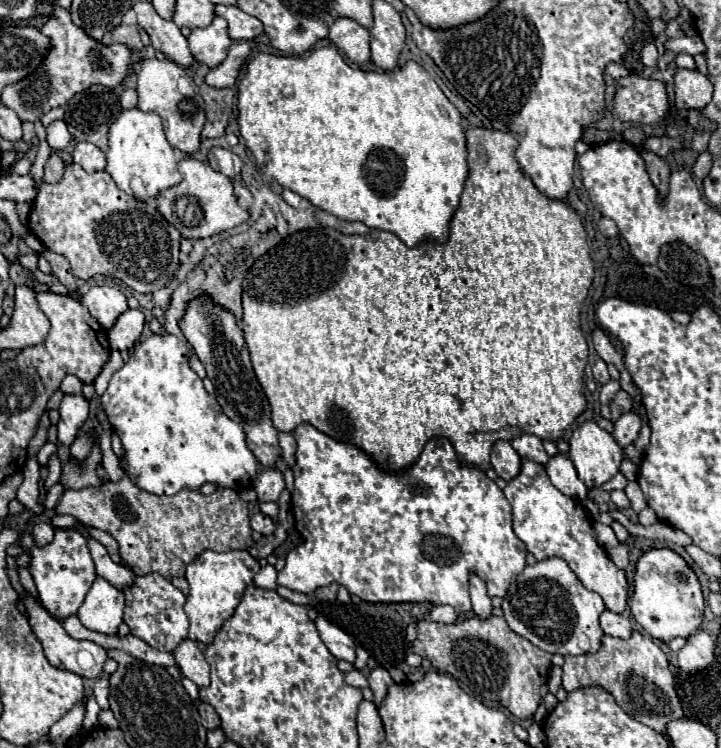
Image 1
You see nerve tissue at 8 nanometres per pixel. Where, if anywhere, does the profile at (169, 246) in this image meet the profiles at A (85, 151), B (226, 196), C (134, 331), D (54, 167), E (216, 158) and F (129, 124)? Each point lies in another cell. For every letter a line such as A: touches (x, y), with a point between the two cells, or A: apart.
A: touches (85, 170)
B: touches (167, 220)
C: apart
D: touches (59, 180)
E: apart
F: touches (125, 191)

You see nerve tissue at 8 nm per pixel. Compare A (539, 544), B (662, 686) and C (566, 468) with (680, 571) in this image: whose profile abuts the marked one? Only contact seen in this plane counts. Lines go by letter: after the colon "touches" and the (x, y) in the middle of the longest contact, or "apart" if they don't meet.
A: touches (629, 596)
B: touches (650, 636)
C: apart

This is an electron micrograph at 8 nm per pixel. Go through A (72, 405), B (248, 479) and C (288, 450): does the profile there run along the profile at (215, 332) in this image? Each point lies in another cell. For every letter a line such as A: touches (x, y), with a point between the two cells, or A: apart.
A: apart
B: touches (241, 427)
C: touches (279, 445)

